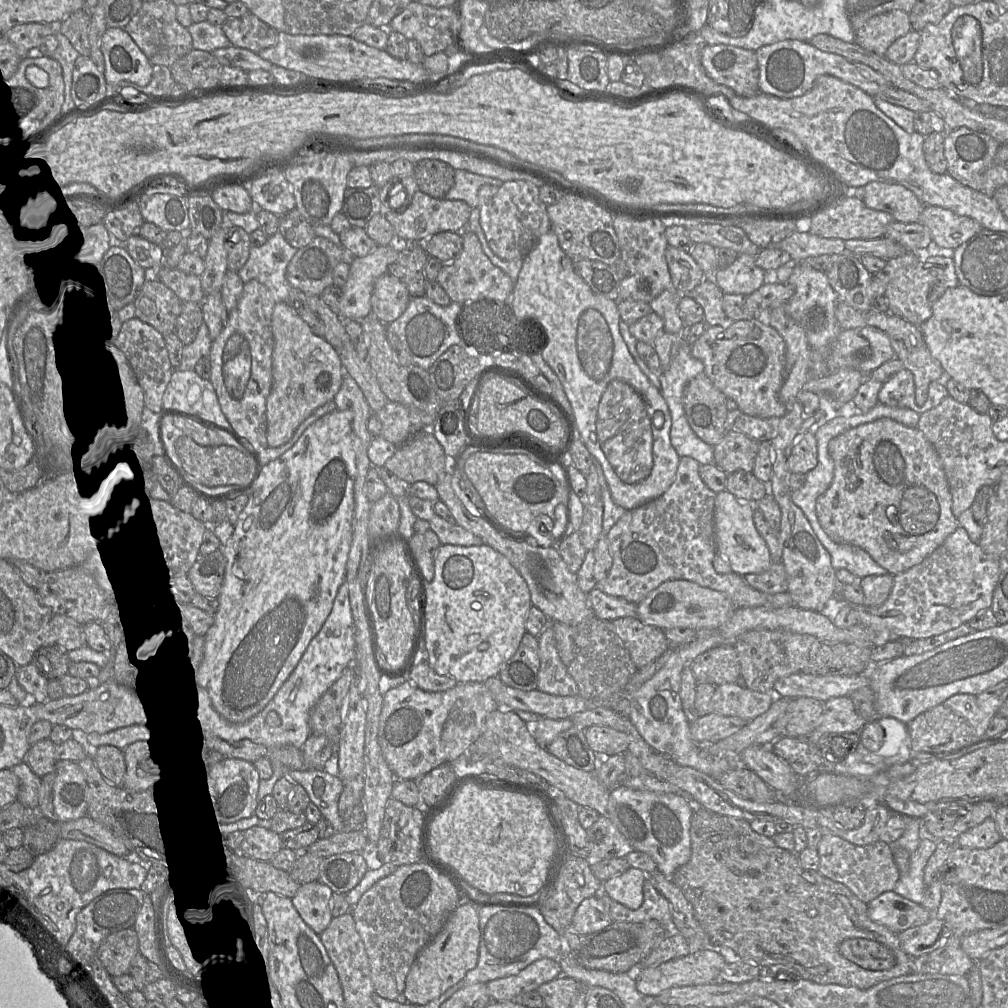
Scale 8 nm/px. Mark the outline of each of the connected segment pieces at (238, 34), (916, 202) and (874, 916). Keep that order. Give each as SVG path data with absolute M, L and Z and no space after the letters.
M251 13L227 18L221 26L232 46L258 53L276 45L278 31Z
M869 182L855 194L867 207L886 212L902 223L918 223L925 207L911 190L897 183Z
M887 891L868 904L870 919L900 934L904 930L927 923L933 913L919 903L902 897L894 891Z

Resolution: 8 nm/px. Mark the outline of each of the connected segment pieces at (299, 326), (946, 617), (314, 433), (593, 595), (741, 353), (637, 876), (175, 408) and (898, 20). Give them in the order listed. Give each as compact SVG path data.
M276 303L272 314L271 328L274 348L272 354L272 387L266 401L266 437L268 447L276 448L287 443L298 426L317 408L334 400L346 373L336 349L324 337L316 336L289 303Z
M958 525L943 544L920 564L894 575L888 599L878 607L853 605L861 624L885 628L898 640L925 639L947 632L990 608L1002 559L988 556Z
M334 410L312 423L295 445L277 459L264 465L260 476L248 495L248 503L241 512L231 538L223 547L226 558L224 580L219 595L219 608L215 621L207 633L204 655L196 675L197 686L206 694L215 714L233 724L242 724L260 713L289 678L311 640L321 630L333 608L340 586L346 581L346 567L352 544L352 518L354 515L354 483L356 479L356 453L351 411Z
M592 589L588 601L593 615L604 621L613 621L623 617L637 617L637 604L624 598L609 596L599 589Z
M742 319L739 321L728 322L726 325L708 326L704 334L691 345L691 354L694 358L700 360L704 365L704 373L710 379L712 384L720 390L729 400L733 400L738 409L750 416L760 417L770 421L776 421L787 412L787 406L779 398L779 392L784 379L784 370L786 362L786 344L782 336L767 323L758 319Z
M629 867L623 873L604 881L602 889L614 901L635 910L642 905L646 878L642 870Z
M173 370L162 397L162 410L196 419L221 433L233 428L223 414L215 390L193 370Z
M892 10L869 18L855 31L854 43L884 56L888 47L911 29L909 14L902 10Z

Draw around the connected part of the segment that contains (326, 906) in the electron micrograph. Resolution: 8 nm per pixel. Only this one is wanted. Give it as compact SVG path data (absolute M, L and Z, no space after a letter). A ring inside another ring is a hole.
M319 880L302 884L291 898L294 908L303 921L318 935L329 925L332 890Z

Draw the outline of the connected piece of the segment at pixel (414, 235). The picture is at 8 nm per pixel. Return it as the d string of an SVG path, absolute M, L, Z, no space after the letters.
M418 190L412 198L410 205L405 212L398 213L394 209L385 213L385 218L390 222L395 231L395 243L424 243L431 236L440 232L456 232L462 236L469 230L469 217L472 208L463 200L440 200L430 197L429 195Z

